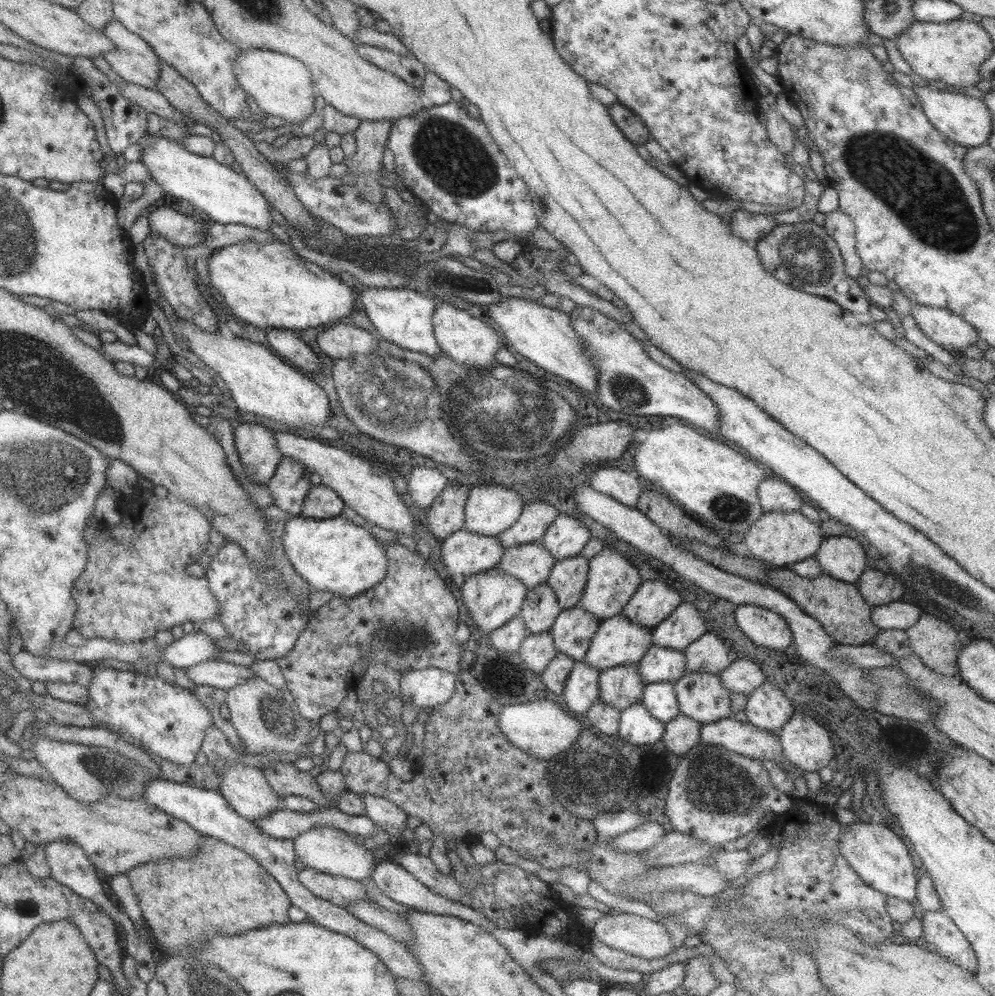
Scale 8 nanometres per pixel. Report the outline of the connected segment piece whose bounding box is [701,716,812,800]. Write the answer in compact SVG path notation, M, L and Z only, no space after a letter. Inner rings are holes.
M728 716L722 720L718 720L718 722L702 724L701 742L725 748L726 750L730 750L730 752L738 752L739 755L759 761L770 759L771 761L782 763L788 774L794 779L796 786L794 789L795 798L805 800L812 795L812 792L808 789L807 781L803 777L804 770L798 768L794 762L790 762L790 760L784 756L784 752L782 752L782 742L779 734L776 732L762 730L762 728L756 728L754 724L742 723L733 718L733 716Z

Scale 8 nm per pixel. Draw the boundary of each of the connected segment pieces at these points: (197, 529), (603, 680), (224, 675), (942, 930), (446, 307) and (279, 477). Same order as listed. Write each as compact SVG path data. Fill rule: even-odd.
M168 493L166 497L156 499L154 494L150 496L141 496L141 511L133 510L130 507L123 507L122 509L122 521L120 523L111 525L102 522L102 529L98 527L92 527L92 525L86 525L84 529L83 542L87 547L87 563L84 567L84 571L80 573L78 579L74 581L74 590L72 591L72 596L76 600L76 611L74 611L74 622L73 628L76 629L84 638L105 638L105 639L120 639L126 642L145 640L147 638L152 638L158 632L158 630L164 629L178 629L185 622L192 622L194 624L201 624L209 620L218 619L220 615L220 604L216 600L216 596L212 594L208 586L208 580L206 578L196 578L195 576L189 575L186 572L186 564L192 564L192 562L197 562L202 554L206 553L206 548L209 541L209 532L212 528L212 524L206 515L198 507L190 505L186 499Z
M634 663L601 670L598 682L600 698L621 711L640 703L646 684L638 667L639 663Z
M210 659L194 664L186 669L186 676L196 685L226 690L235 688L250 678L258 678L252 667L240 666L220 659Z
M945 912L919 914L923 925L921 938L929 945L936 946L936 953L942 959L973 972L978 968L978 958L964 933Z
M437 302L432 314L432 323L434 323L434 335L436 335L438 346L442 347L446 357L454 359L457 363L490 368L496 352L504 347L504 339L502 340L498 332L488 326L486 321L470 315L466 310L456 308L454 304Z
M285 457L266 486L274 496L274 505L290 516L298 516L312 488L312 472L306 466Z

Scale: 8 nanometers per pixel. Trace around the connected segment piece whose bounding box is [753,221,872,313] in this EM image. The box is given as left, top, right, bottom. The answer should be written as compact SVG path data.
M814 221L778 224L770 234L753 243L762 266L780 282L811 295L837 302L853 313L869 312L871 302L864 287L845 271L845 260L837 242Z

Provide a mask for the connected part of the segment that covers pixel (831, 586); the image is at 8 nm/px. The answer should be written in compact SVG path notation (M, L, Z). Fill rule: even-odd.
M764 563L764 566L768 572L768 586L788 595L802 610L818 620L836 642L866 645L882 631L872 620L872 605L866 602L855 583L842 582L826 573L816 578L802 578L788 566L774 566L770 563Z

